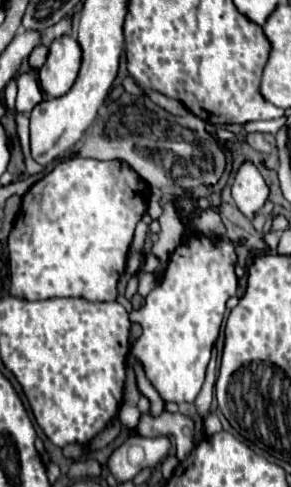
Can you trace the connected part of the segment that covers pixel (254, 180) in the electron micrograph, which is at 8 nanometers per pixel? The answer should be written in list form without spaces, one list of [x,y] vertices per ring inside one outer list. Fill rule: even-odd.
[[[251,163],[241,165],[231,189],[235,205],[249,221],[253,221],[255,213],[269,201],[269,185],[261,177],[259,169]]]

